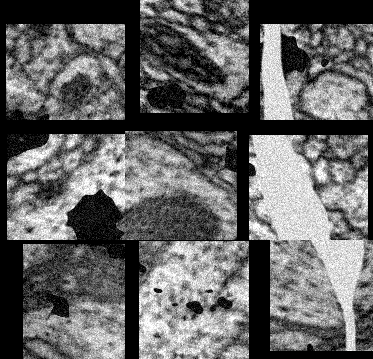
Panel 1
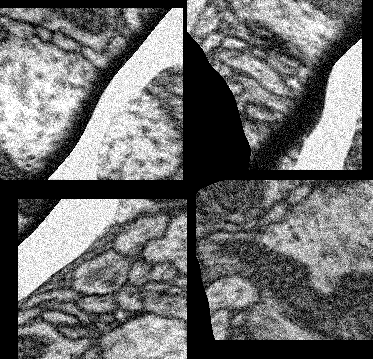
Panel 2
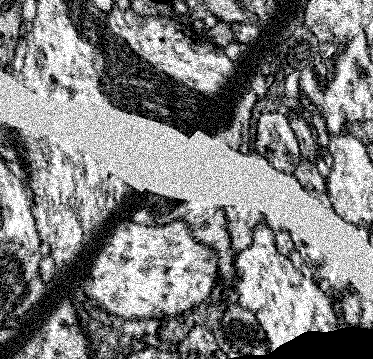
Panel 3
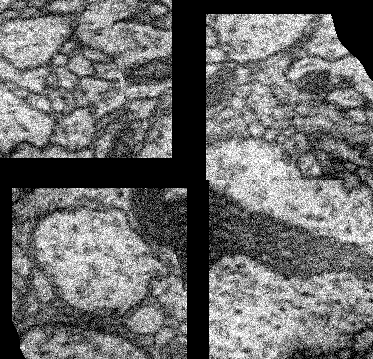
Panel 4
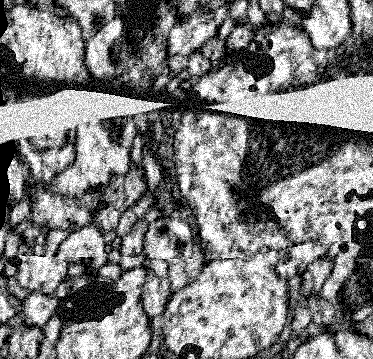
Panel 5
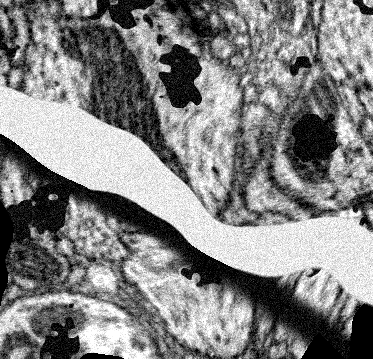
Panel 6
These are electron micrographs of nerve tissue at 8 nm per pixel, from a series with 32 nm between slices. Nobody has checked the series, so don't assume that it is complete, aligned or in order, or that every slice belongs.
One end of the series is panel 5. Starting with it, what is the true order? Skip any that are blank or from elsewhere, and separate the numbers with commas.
5, 1, 2, 3, 6, 4

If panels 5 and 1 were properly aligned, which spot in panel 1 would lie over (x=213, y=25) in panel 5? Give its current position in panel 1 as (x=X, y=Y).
(x=27, y=164)

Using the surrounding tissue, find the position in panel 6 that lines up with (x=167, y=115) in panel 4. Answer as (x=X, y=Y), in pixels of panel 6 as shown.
(x=233, y=169)

